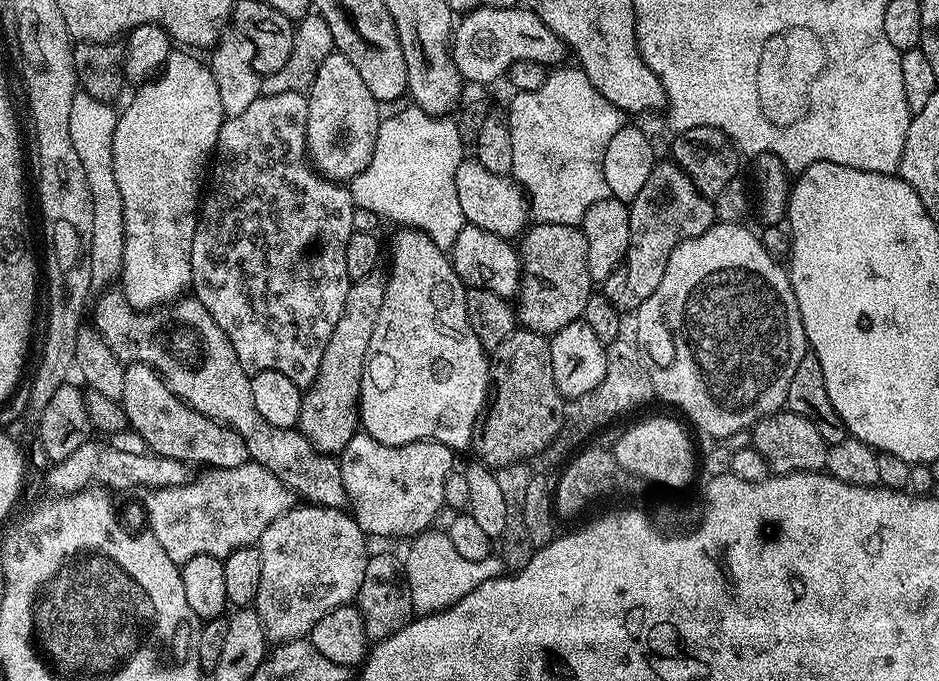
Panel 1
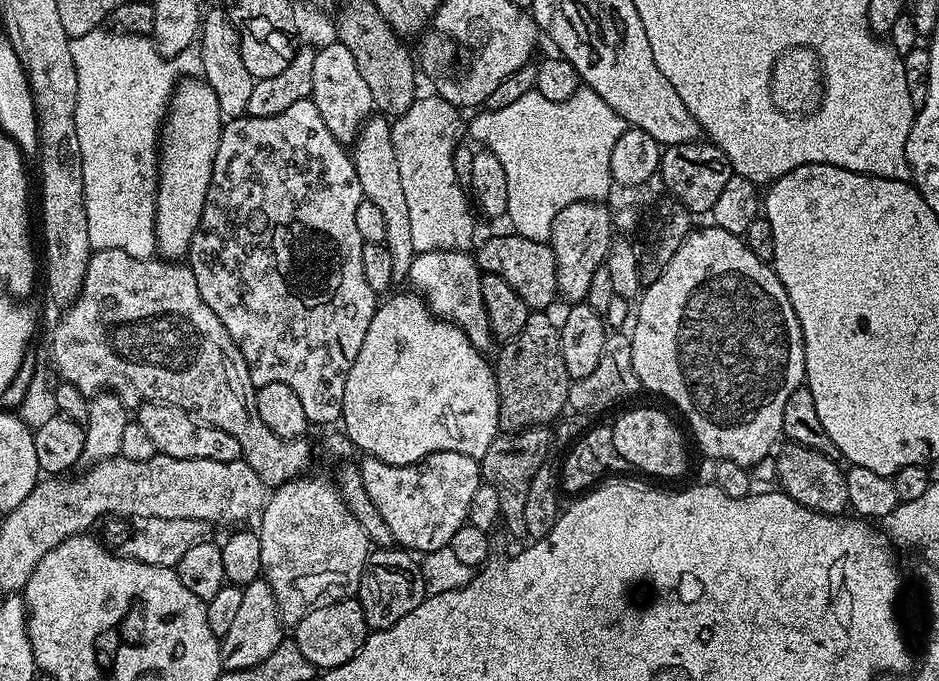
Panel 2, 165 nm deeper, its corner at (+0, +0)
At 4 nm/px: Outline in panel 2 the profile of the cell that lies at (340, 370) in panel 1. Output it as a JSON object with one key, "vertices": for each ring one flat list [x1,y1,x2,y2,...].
{"vertices":[[383,114,369,116,356,135,350,155,358,174,358,182,364,191,364,199,374,202,374,206,382,210,382,218,386,218,384,244,390,250,390,259,394,262,394,281,407,281,412,259,417,252,410,235,410,209,402,190,402,174,398,174,398,154,394,154,389,117]]}

